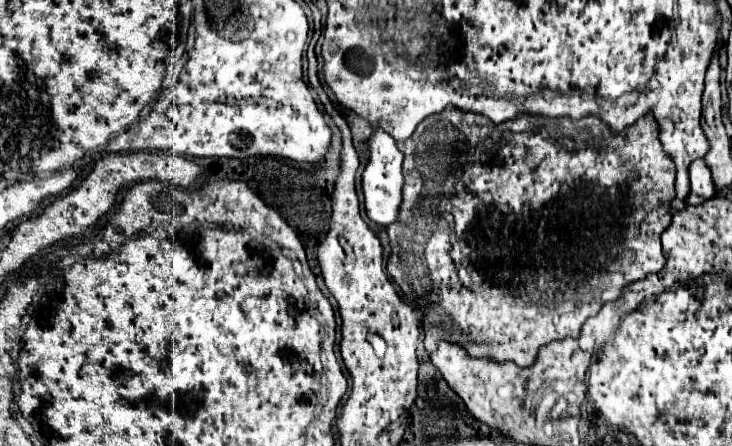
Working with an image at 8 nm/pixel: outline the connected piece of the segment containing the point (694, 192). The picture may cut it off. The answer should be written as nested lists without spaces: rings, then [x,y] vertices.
[[[695,160],[689,166],[689,178],[691,178],[691,192],[685,198],[687,204],[701,204],[709,200],[715,194],[715,184],[711,180],[711,172],[705,166],[703,160]]]

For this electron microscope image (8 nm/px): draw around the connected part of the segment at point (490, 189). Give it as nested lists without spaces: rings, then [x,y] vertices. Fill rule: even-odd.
[[[449,106],[445,112],[423,120],[417,126],[417,132],[413,132],[405,144],[397,146],[405,154],[405,188],[399,222],[387,226],[393,248],[389,272],[419,310],[427,314],[431,308],[437,308],[437,326],[423,326],[427,352],[437,348],[437,340],[447,340],[451,344],[461,344],[477,358],[491,358],[497,362],[509,360],[517,366],[531,366],[541,346],[563,340],[565,336],[579,336],[579,330],[589,316],[595,316],[605,302],[615,300],[623,286],[635,282],[635,274],[621,270],[623,260],[633,260],[637,256],[635,272],[639,280],[645,274],[659,272],[665,264],[659,236],[669,226],[671,214],[667,214],[667,200],[653,198],[653,192],[661,196],[661,192],[673,190],[675,172],[673,160],[665,156],[661,142],[657,140],[657,122],[653,116],[645,116],[645,120],[633,124],[629,132],[613,136],[597,118],[569,120],[517,116],[515,120],[497,126],[485,116],[465,114]],[[413,144],[429,144],[431,152],[433,148],[449,148],[449,152],[453,152],[449,164],[445,164],[445,156],[441,156],[441,164],[437,164],[437,172],[445,172],[445,180],[439,180],[439,176],[433,180],[433,176],[425,176],[425,168],[417,168]],[[449,168],[453,168],[453,176],[457,176],[453,200],[449,200],[453,240],[449,232],[449,244],[443,246],[435,242],[439,242],[439,238],[445,240],[437,230],[439,220],[443,220],[439,208],[443,196],[447,196]],[[453,264],[457,264],[465,288],[477,290],[491,300],[483,304],[477,300],[461,300],[459,276],[453,276]]]

